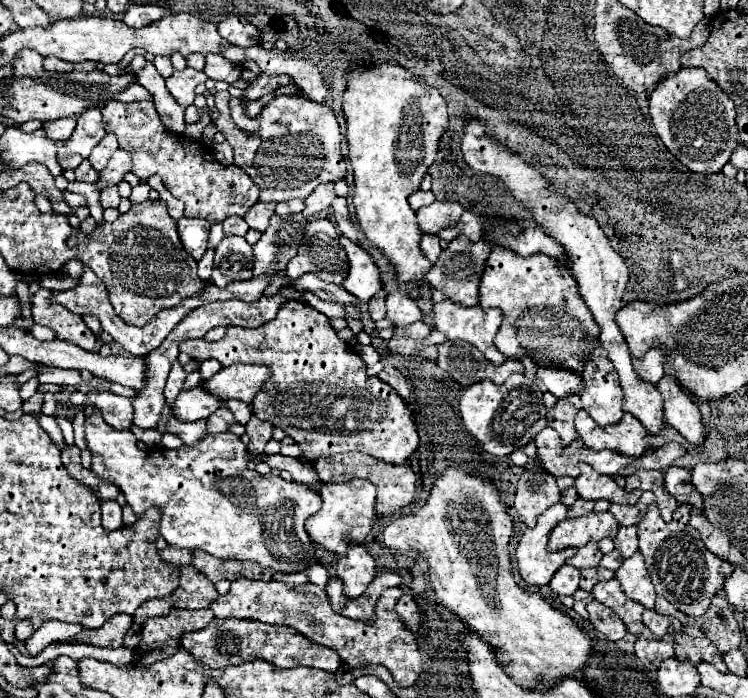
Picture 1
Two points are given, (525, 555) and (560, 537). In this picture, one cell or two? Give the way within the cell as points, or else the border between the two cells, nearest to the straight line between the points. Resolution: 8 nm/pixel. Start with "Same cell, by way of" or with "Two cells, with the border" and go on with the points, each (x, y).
Two cells, with the border (567, 516), (552, 529), (549, 536), (548, 549), (550, 551), (559, 551), (568, 547), (577, 548)

